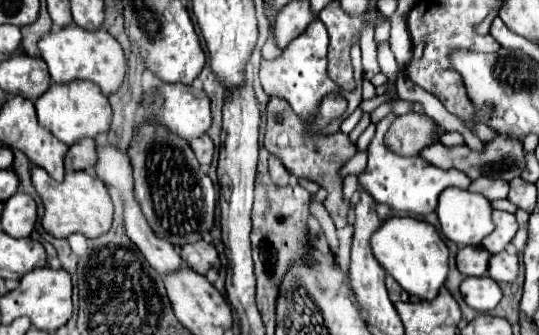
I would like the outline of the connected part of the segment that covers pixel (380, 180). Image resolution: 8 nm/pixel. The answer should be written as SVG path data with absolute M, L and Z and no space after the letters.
M388 114L378 126L376 126L376 136L368 146L368 166L366 170L358 176L360 186L372 194L372 198L378 204L388 204L392 210L408 214L408 216L424 216L436 210L436 202L442 190L448 186L456 186L466 190L470 186L470 178L460 172L460 170L442 170L438 166L432 166L420 158L404 158L394 152L390 152L384 146L384 134L388 130L388 124L394 120L392 114Z

